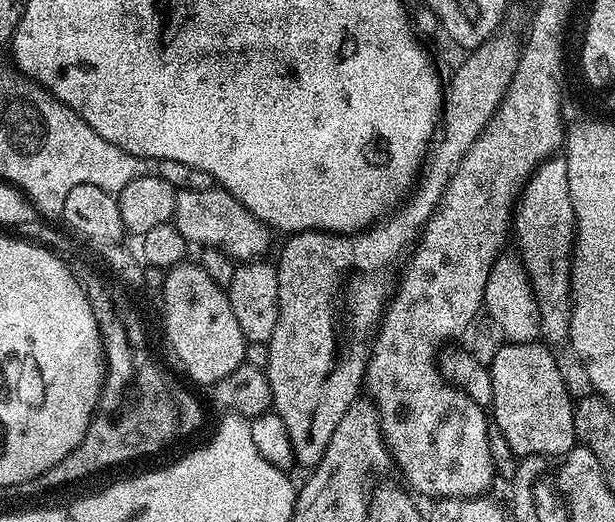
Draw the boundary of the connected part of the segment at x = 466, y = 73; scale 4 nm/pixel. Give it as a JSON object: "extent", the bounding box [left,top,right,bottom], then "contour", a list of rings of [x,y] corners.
{"extent":[265,32,519,468],"contour":[[[499,32],[483,46],[477,46],[465,55],[466,59],[455,68],[450,82],[448,78],[445,83],[440,129],[430,144],[426,160],[422,164],[422,172],[418,175],[412,193],[396,210],[357,234],[327,234],[320,230],[302,230],[285,239],[282,255],[276,258],[278,315],[276,328],[272,328],[268,343],[268,364],[265,371],[270,385],[273,413],[278,414],[280,420],[284,420],[284,428],[288,428],[288,440],[292,444],[294,460],[299,467],[302,465],[313,468],[322,459],[328,448],[328,440],[332,440],[332,432],[336,432],[336,424],[344,420],[344,412],[348,412],[350,405],[359,401],[372,339],[392,294],[390,273],[394,266],[401,267],[404,259],[411,253],[426,222],[440,204],[451,176],[464,160],[468,148],[472,148],[472,144],[504,100],[512,84],[512,76],[516,76],[519,53],[519,39],[517,42],[512,35]]]}

